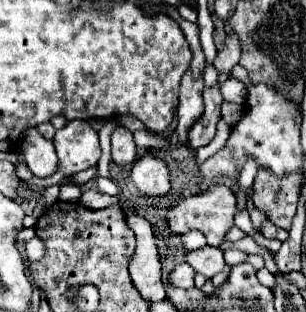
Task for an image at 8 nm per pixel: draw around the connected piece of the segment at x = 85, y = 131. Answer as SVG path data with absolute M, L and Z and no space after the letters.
M73 119L65 127L57 129L53 143L55 143L55 149L59 155L57 173L51 179L35 177L26 165L24 153L20 149L18 151L20 163L16 169L17 176L22 181L31 181L41 187L51 187L51 185L57 185L61 177L69 177L69 175L75 175L75 173L87 169L87 167L97 165L97 161L101 157L97 131L85 119Z

